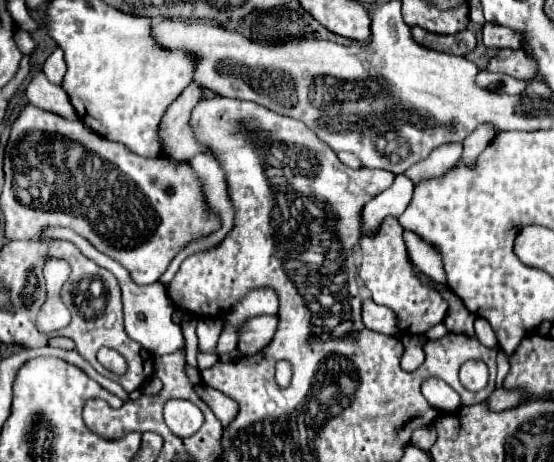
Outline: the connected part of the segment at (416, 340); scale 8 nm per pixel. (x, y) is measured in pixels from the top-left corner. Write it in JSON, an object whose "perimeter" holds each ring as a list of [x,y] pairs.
{"perimeter":[[[411,335],[401,338],[403,342],[404,352],[401,358],[401,367],[406,371],[416,370],[424,362],[423,346],[427,338],[425,335]]]}

